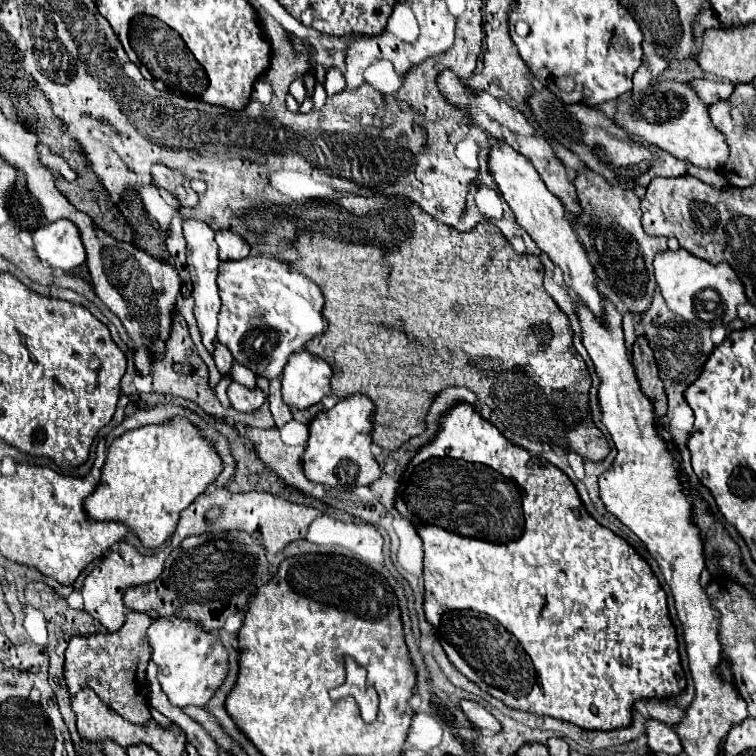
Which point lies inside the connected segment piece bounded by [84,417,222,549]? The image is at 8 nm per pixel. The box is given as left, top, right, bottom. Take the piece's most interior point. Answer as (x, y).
(152, 473)

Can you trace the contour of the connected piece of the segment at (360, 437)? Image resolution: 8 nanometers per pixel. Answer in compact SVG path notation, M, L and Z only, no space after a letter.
M352 395L338 401L330 411L318 413L310 423L310 439L302 455L302 471L312 483L326 487L354 489L358 485L372 485L380 477L380 467L370 451L370 415L374 405L364 395Z

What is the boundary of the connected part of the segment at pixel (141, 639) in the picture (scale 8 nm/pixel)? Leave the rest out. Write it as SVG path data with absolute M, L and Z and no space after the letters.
M128 611L126 623L114 633L98 633L98 635L78 635L70 639L66 649L64 663L64 679L68 683L68 691L74 697L82 687L90 687L102 703L106 703L112 711L126 717L126 721L144 725L152 721L148 707L148 683L146 683L146 667L150 661L150 645L146 641L146 629L152 619L142 613Z

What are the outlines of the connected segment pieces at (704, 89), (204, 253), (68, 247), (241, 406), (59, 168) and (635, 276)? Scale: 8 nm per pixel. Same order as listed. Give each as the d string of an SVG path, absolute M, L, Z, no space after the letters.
M694 79L690 81L690 85L694 87L694 91L698 93L698 97L710 105L714 101L720 101L720 99L728 99L730 93L734 91L734 85L732 83L726 83L726 81L708 81L708 79Z
M188 219L184 221L184 235L188 243L188 269L190 269L190 281L192 281L192 297L196 301L194 305L194 315L198 321L198 329L202 333L202 343L204 347L214 353L214 343L216 343L216 329L218 329L218 311L220 311L220 295L216 287L216 277L218 277L218 245L214 241L214 231L202 223Z
M60 219L38 229L34 233L34 251L42 263L62 271L70 271L86 259L80 233L68 219Z
M232 381L230 387L228 387L228 397L230 397L230 403L236 411L240 413L254 413L260 409L260 405L266 401L266 393L262 393L260 389L246 389L242 387L240 383Z
M42 153L40 159L42 159L42 165L44 165L44 167L48 167L48 169L54 171L54 173L60 173L66 181L74 181L74 179L76 179L76 173L68 167L68 163L66 163L62 157L52 155L52 153Z
M590 169L578 171L572 183L582 207L582 213L572 219L574 231L582 241L600 283L618 295L628 311L644 313L650 307L656 289L652 261L658 251L668 249L668 239L644 233L640 225L640 199L634 191L612 187Z

